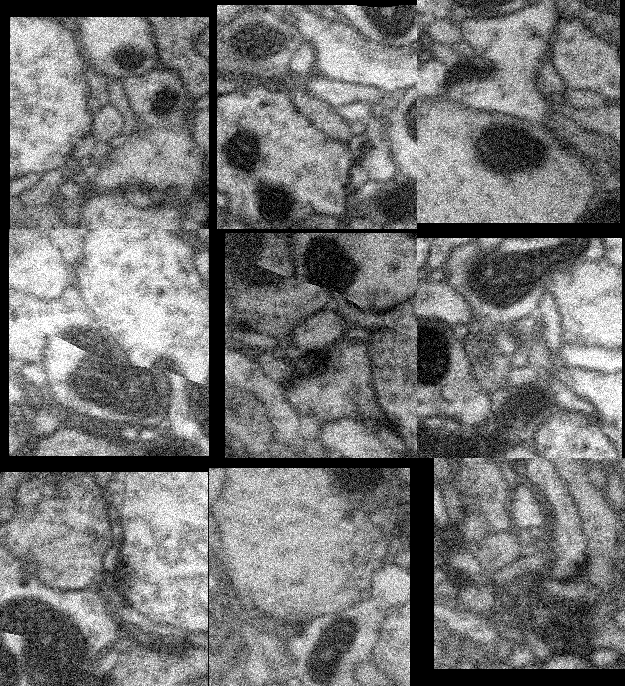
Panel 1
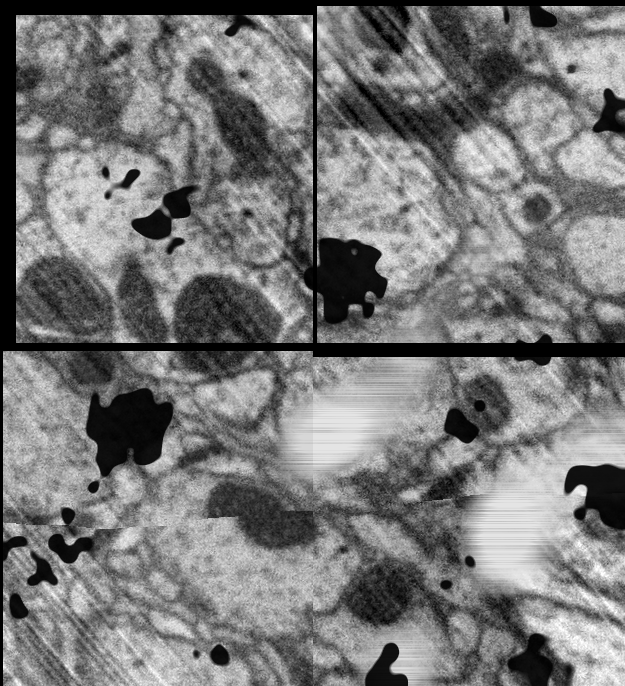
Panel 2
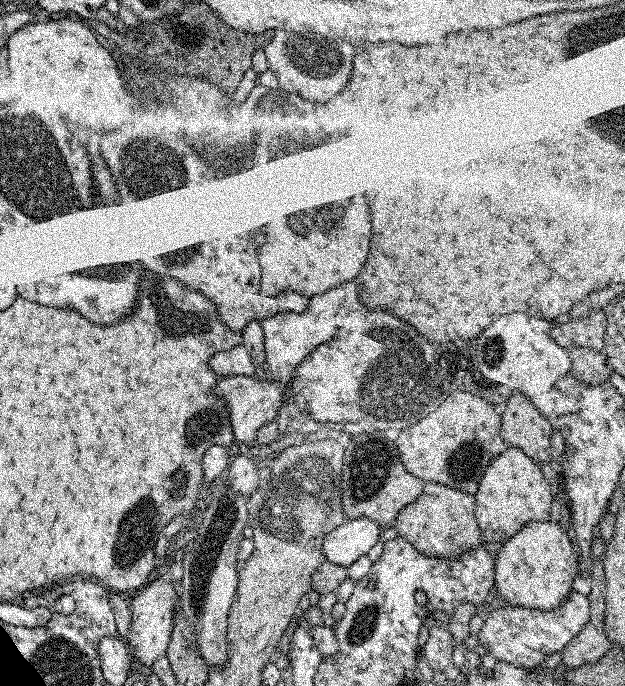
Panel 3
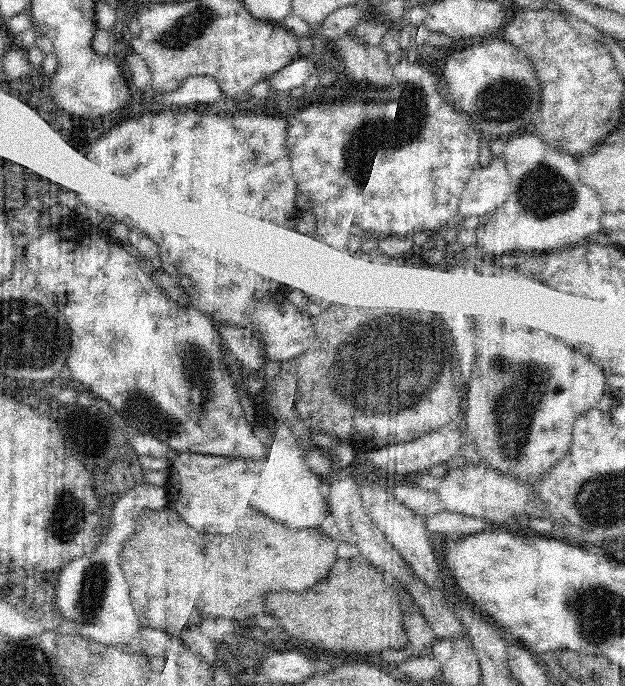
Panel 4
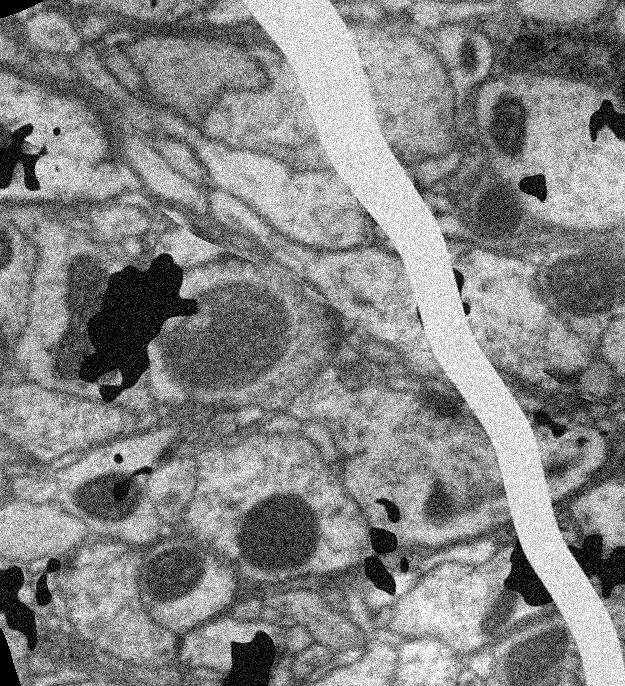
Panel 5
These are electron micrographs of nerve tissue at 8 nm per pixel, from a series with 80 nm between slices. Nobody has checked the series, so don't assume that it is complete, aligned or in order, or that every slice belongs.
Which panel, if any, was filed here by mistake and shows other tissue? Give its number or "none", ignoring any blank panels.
3

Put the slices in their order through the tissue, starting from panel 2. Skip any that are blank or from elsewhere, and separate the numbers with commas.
2, 1, 4, 5

